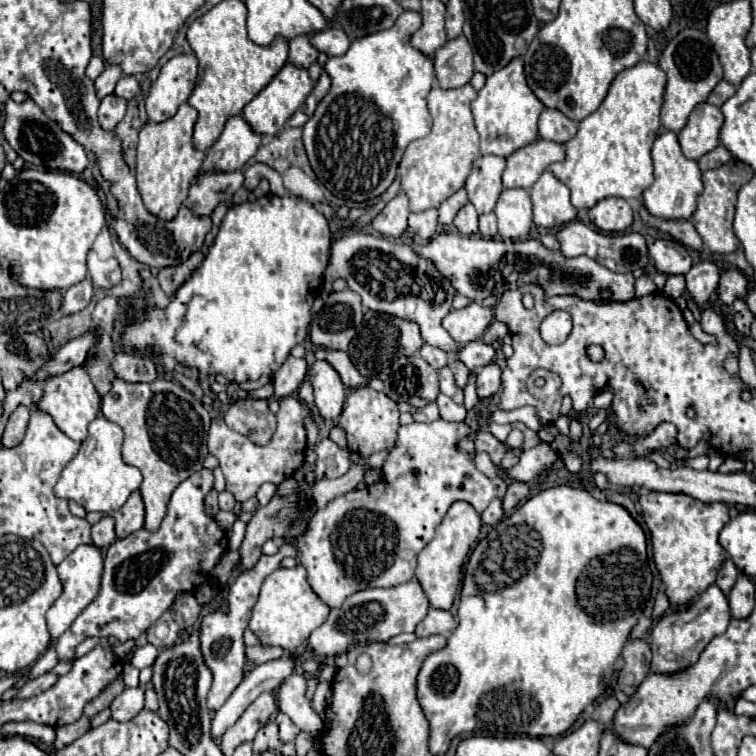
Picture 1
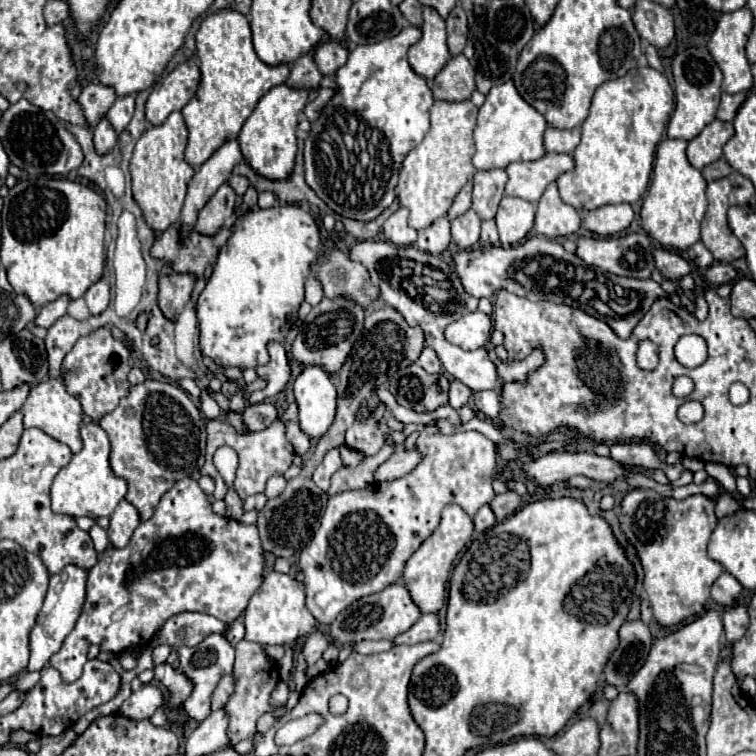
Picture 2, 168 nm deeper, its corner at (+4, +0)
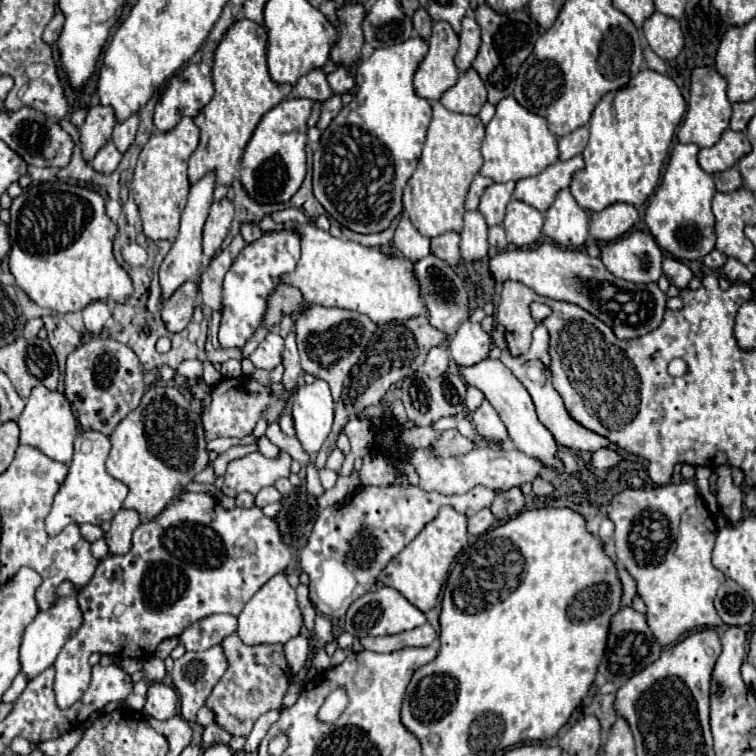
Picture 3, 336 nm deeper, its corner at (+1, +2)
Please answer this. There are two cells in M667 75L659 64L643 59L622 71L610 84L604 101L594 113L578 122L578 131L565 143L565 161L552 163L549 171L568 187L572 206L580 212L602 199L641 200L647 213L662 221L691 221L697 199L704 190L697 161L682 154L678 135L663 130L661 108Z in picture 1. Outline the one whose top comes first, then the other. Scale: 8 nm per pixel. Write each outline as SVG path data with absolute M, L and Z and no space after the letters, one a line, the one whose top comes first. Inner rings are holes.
M640 60L619 73L600 107L578 122L576 135L565 143L565 161L549 167L552 175L568 187L575 209L585 212L608 197L640 201L644 191L654 184L651 149L663 130L661 108L666 84L667 75L659 64Z
M662 130L651 149L654 184L643 193L641 205L647 213L662 221L691 221L697 208L697 199L704 190L702 172L697 161L682 154L678 135Z

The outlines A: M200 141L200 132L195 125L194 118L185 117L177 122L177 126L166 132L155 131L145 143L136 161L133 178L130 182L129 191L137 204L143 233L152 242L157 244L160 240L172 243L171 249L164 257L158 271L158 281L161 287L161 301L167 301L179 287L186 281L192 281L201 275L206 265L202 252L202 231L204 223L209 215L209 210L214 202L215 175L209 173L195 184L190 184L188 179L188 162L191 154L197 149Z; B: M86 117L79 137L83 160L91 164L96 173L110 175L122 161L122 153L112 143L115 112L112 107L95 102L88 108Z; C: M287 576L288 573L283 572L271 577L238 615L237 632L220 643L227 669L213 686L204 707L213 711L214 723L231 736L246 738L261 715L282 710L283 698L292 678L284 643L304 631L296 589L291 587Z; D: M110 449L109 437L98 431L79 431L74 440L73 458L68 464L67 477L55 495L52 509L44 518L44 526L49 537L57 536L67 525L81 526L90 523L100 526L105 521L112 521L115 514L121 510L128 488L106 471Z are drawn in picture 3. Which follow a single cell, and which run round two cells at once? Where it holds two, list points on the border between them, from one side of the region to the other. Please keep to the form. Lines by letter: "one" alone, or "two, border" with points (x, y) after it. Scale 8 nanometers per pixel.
A: two, border (191, 184), (185, 204), (180, 212), (178, 232), (172, 243)
B: two, border (111, 142), (107, 142), (89, 163)
C: two, border (236, 632), (246, 644), (283, 644)
D: one

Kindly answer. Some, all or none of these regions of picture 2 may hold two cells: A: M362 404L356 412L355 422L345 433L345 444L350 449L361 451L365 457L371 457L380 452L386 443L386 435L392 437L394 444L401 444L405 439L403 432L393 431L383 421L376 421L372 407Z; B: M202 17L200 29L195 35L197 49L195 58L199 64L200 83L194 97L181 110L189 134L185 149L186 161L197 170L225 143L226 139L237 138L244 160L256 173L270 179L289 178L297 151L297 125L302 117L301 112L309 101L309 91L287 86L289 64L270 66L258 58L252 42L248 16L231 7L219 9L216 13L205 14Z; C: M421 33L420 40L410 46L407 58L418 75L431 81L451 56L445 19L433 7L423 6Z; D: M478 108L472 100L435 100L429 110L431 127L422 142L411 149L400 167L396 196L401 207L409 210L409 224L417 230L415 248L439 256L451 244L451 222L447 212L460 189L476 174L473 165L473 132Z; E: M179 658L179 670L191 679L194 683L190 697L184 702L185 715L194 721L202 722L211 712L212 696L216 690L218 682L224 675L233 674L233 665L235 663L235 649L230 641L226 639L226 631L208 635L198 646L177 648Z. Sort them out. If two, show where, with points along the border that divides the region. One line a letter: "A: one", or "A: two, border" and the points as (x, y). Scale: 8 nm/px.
A: one
B: two, border (285, 82), (273, 86), (256, 103), (243, 121), (237, 137)
C: one
D: two, border (446, 217), (438, 217), (429, 225), (417, 230)
E: one

